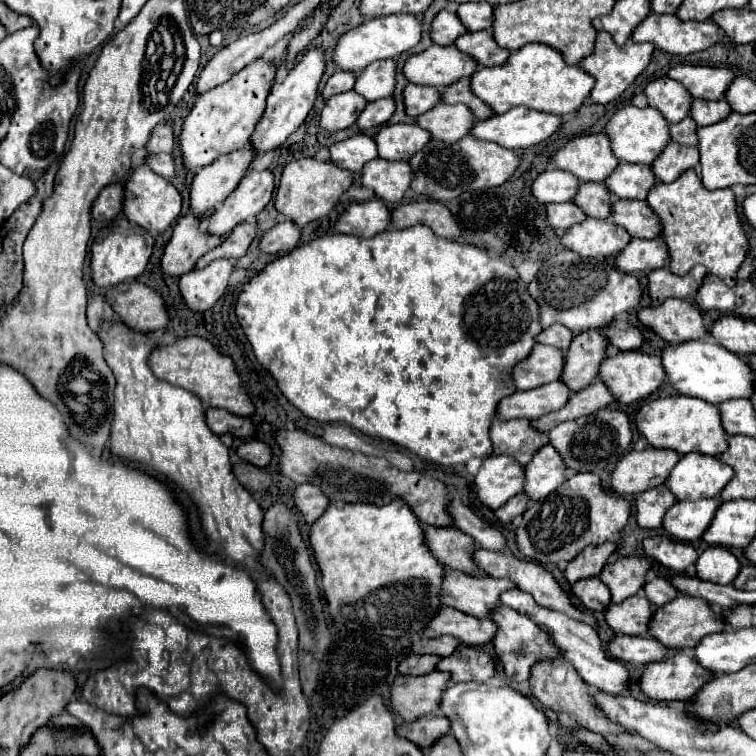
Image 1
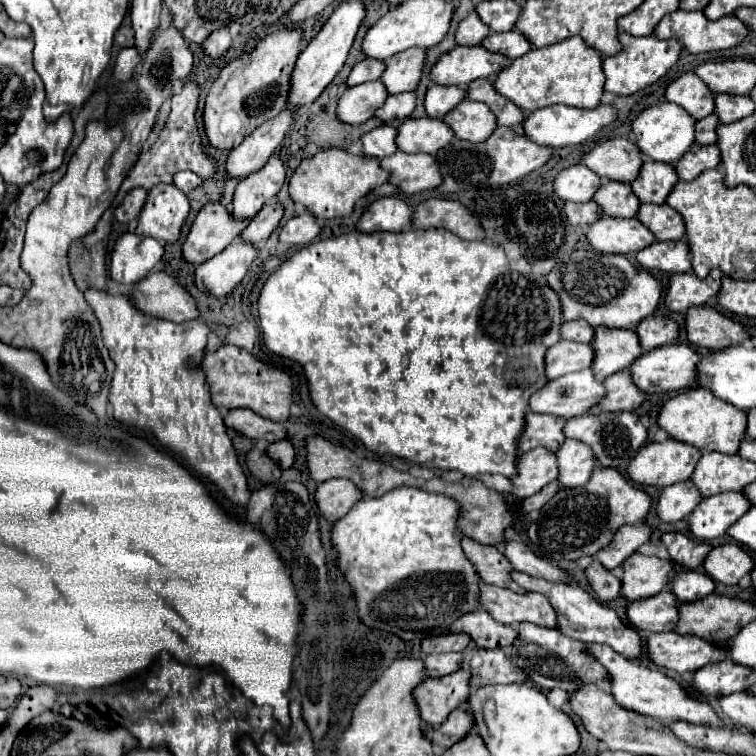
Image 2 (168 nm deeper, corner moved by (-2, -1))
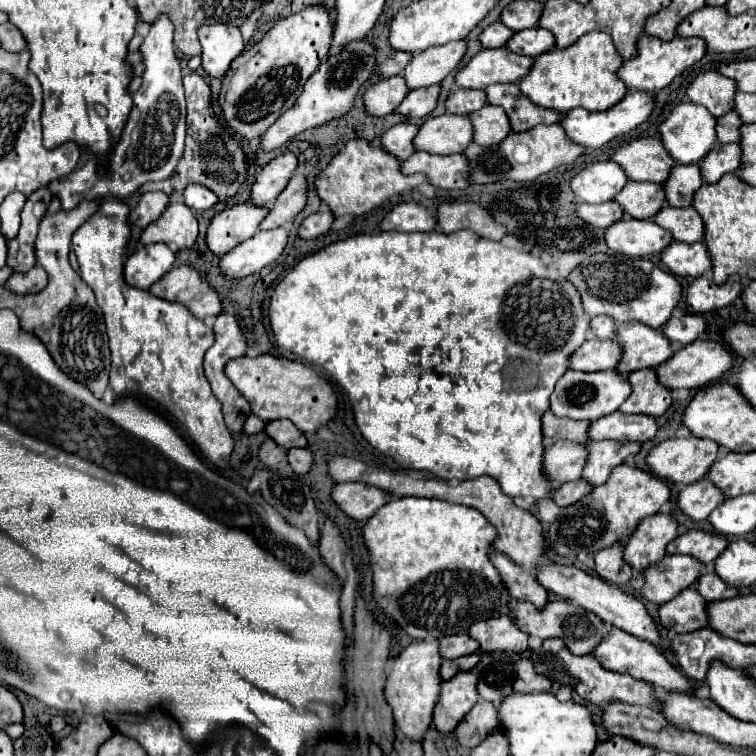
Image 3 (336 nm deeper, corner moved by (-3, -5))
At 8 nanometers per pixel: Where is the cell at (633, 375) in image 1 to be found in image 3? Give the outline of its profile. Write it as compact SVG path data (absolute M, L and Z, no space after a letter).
M698 339L698 341L682 347L680 351L676 351L672 355L672 359L666 361L666 365L660 365L656 371L658 371L660 381L670 389L682 389L682 387L698 389L698 387L704 387L712 381L718 381L724 373L728 373L732 369L732 363L734 363L732 351L728 349L728 345L724 341Z

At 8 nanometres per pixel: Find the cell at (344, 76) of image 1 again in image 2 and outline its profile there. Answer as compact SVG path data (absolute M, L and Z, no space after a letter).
M363 59L361 63L357 63L353 67L353 71L349 73L347 77L347 87L355 87L355 85L361 85L361 83L367 83L367 81L375 81L381 77L381 71L385 69L385 63L379 61L379 59Z

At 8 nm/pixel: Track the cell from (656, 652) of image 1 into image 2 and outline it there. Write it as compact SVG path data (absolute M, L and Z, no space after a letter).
M673 631L651 633L647 637L647 655L653 665L673 669L677 673L693 673L707 663L725 659L725 655L721 655L721 647L693 635L677 635Z

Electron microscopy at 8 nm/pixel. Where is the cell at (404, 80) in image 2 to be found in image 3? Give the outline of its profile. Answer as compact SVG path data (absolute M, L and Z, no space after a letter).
M450 41L440 47L428 47L414 53L412 61L404 69L404 77L410 89L442 83L462 61L466 53L466 41Z

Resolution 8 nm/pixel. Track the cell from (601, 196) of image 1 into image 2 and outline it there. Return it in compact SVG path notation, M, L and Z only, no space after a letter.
M607 181L597 189L593 201L607 217L635 217L639 201L627 183Z

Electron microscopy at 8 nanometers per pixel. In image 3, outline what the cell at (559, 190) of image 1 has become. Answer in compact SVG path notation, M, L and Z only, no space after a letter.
M602 161L586 167L572 179L572 191L580 201L612 201L628 183L628 175L614 161Z

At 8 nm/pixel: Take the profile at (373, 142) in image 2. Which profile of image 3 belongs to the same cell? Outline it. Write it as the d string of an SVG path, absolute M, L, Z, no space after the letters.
M400 123L400 125L394 125L392 129L388 129L384 135L382 135L382 147L386 151L390 151L392 155L396 155L398 159L408 159L412 153L416 153L416 147L414 147L414 137L418 133L418 125L412 125L412 123Z

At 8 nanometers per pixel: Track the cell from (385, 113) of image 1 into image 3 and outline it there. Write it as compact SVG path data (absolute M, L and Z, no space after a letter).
M440 85L414 89L406 95L406 99L400 103L400 107L396 111L406 115L408 119L422 119L422 117L430 115L434 111L434 107L438 105L440 91L442 91Z

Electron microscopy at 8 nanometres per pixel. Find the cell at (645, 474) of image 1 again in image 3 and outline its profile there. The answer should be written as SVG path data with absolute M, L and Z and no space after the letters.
M666 439L648 455L648 467L666 481L690 485L700 481L718 459L720 445L710 439Z

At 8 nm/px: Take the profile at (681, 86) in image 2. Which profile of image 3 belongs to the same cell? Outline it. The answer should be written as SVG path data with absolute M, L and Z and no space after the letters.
M708 71L696 77L696 81L688 87L688 99L704 105L712 111L714 117L722 117L734 109L736 81L724 77L720 71Z

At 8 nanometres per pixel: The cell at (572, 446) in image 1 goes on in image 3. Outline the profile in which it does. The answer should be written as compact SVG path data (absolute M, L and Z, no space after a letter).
M614 411L606 417L600 417L598 421L592 421L590 425L590 439L602 441L602 439L614 439L614 441L648 441L656 435L656 421L650 415L628 415Z

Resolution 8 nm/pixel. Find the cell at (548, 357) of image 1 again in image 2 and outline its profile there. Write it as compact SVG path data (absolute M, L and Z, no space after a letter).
M559 341L545 353L545 377L551 381L567 373L587 369L591 359L593 359L591 345Z

